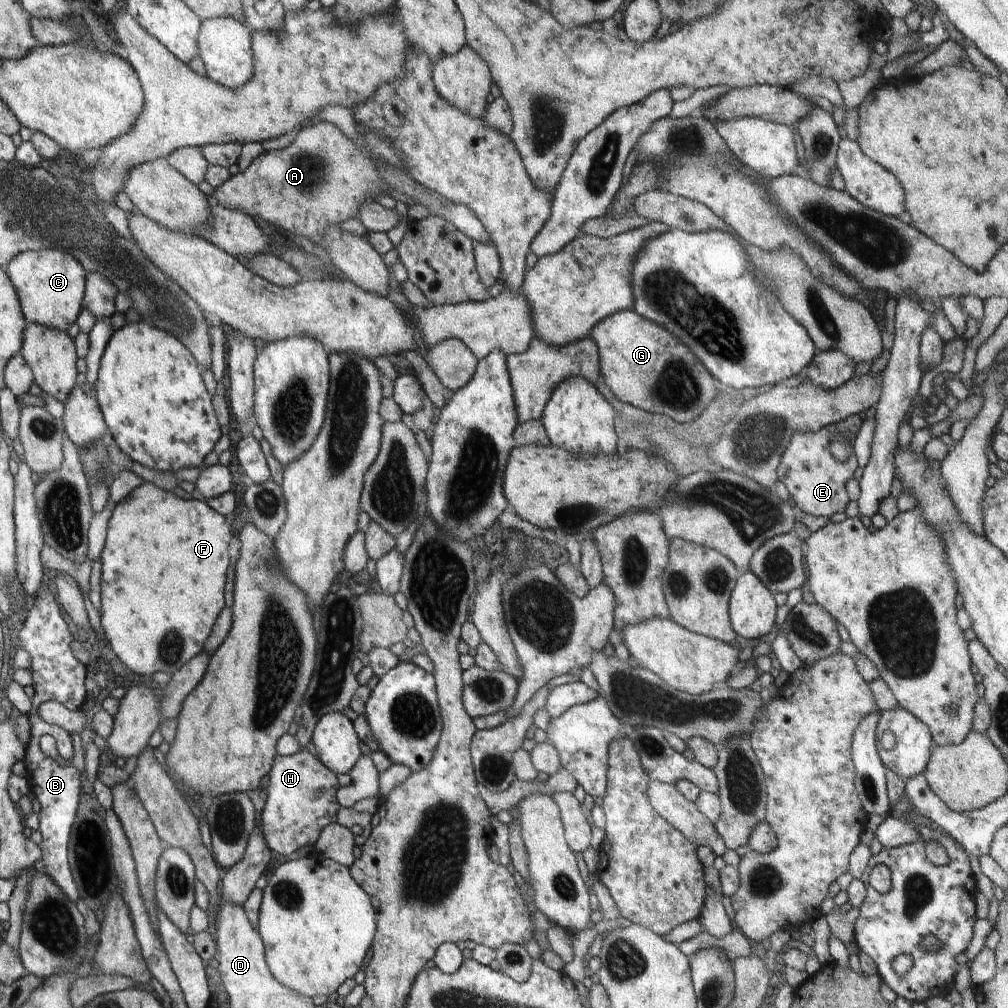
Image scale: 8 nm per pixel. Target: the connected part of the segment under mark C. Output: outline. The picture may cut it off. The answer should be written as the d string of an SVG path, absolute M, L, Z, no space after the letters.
M60 250L28 251L8 262L5 272L14 286L26 322L66 332L77 322L83 308L86 274L72 256Z

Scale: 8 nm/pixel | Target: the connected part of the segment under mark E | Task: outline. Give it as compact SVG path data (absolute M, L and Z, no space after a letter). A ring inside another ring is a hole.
M852 414L852 417L845 419L843 422L831 425L816 433L800 433L796 432L788 444L788 448L777 469L778 480L784 484L790 493L790 501L796 508L799 516L803 514L811 514L812 516L822 516L822 518L830 519L838 512L845 512L850 501L848 492L846 492L846 482L854 477L857 462L838 462L830 452L828 452L828 444L831 437L837 433L847 438L850 444L854 444L854 440L859 433L859 429L863 424L863 414Z

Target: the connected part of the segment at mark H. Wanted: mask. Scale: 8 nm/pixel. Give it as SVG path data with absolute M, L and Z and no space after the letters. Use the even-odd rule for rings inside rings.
M311 748L300 750L294 755L277 755L268 775L269 784L265 789L266 804L262 808L260 823L268 850L287 856L306 845L315 845L320 832L328 824L337 823L336 813L340 808L336 802L336 792L340 788L337 775L320 762Z

